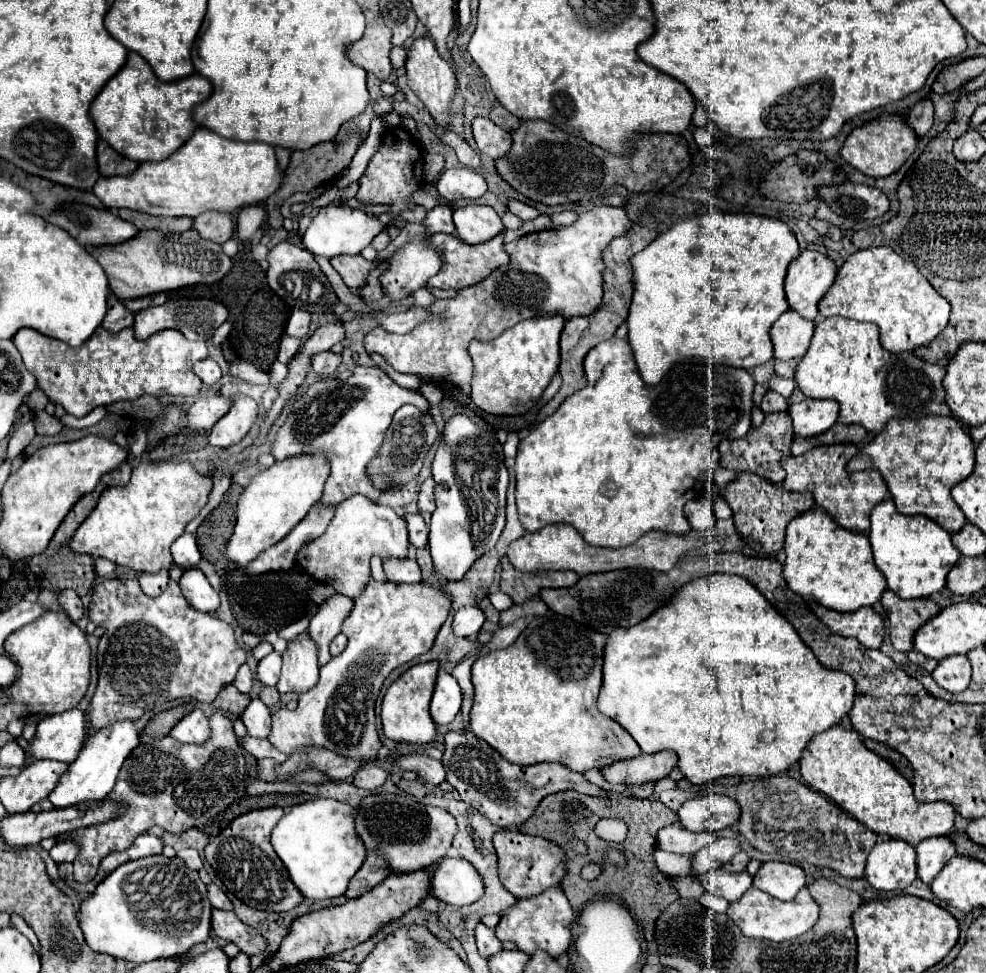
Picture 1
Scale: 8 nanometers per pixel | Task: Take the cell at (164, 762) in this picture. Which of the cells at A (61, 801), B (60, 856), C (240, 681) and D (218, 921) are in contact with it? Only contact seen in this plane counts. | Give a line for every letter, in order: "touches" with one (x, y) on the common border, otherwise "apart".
A: touches (125, 760)
B: touches (76, 842)
C: apart
D: apart

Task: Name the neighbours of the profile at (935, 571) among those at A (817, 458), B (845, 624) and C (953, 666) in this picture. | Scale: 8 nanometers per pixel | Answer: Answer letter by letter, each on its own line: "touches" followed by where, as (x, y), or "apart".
A: touches (871, 512)
B: apart
C: apart

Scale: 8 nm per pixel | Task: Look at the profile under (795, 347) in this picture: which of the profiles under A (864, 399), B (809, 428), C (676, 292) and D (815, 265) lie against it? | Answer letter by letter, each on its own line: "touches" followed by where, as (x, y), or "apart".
A: touches (810, 340)
B: apart
C: touches (770, 329)
D: touches (803, 315)

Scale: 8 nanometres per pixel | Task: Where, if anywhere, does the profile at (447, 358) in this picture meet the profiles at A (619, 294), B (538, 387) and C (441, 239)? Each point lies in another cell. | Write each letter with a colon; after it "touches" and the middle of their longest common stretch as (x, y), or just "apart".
A: touches (603, 273)
B: touches (501, 334)
C: touches (492, 271)

